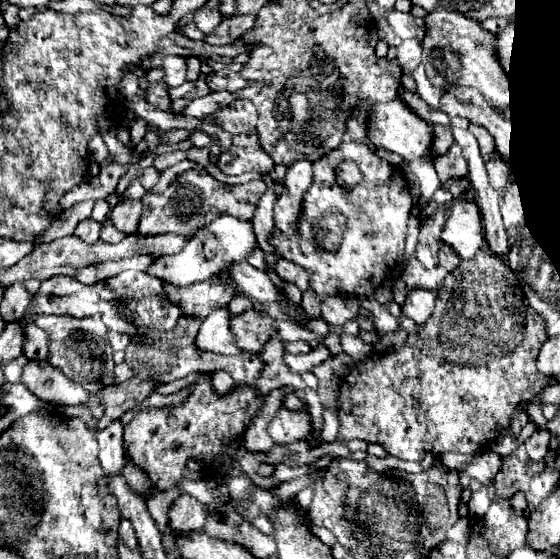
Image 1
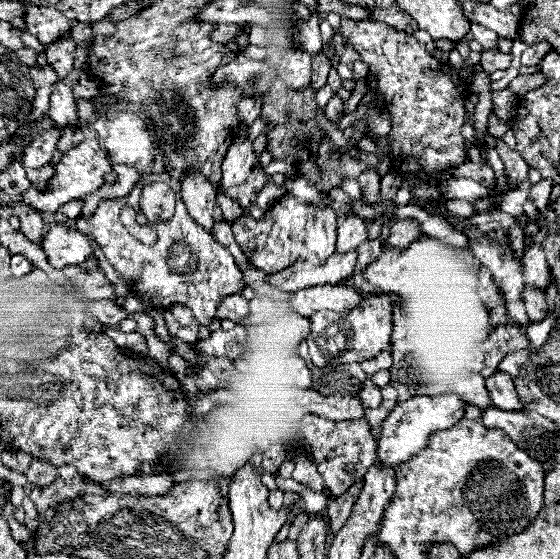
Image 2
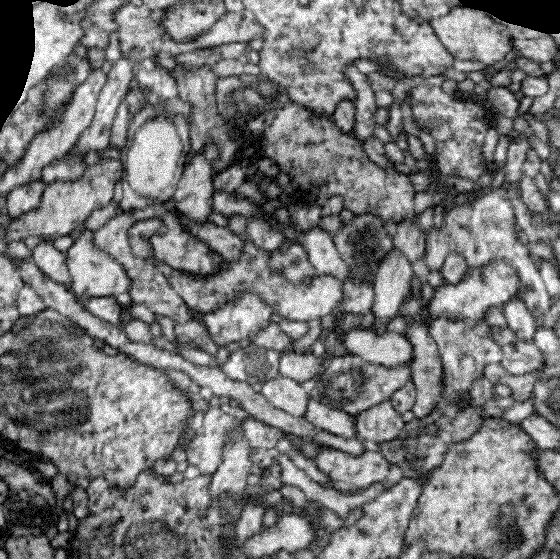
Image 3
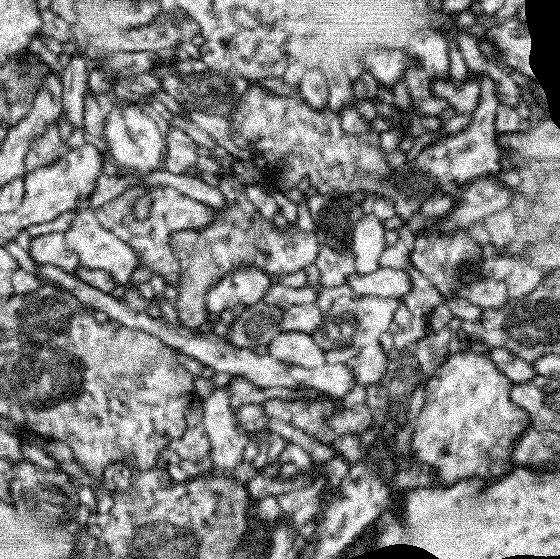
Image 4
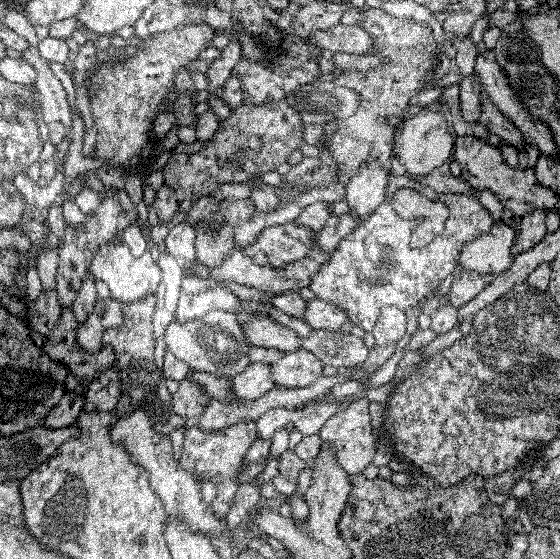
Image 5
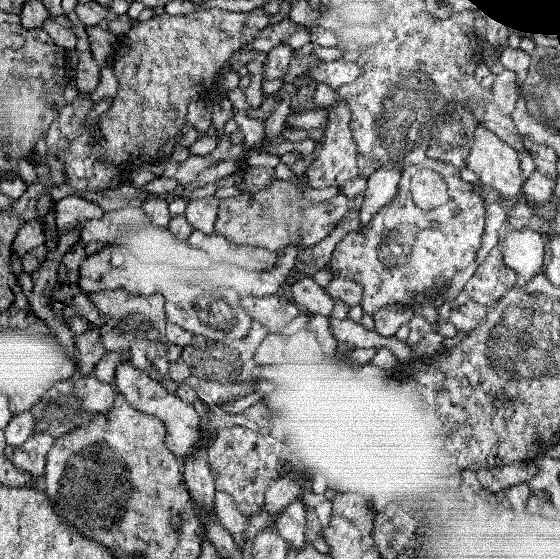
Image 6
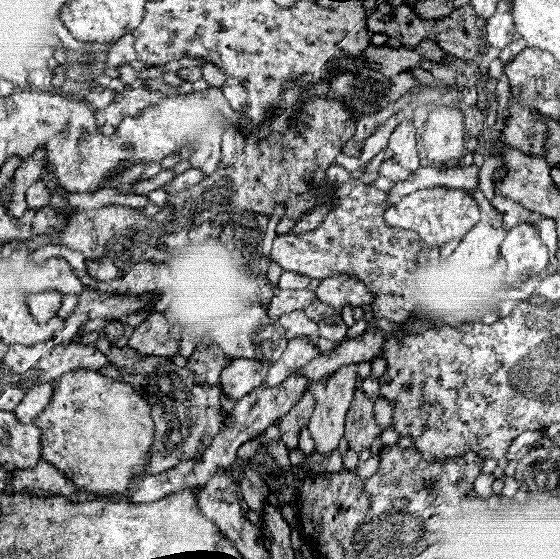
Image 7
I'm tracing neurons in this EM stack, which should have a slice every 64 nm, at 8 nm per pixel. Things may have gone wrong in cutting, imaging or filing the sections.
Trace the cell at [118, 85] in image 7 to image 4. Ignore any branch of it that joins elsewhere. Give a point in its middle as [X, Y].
[460, 0]

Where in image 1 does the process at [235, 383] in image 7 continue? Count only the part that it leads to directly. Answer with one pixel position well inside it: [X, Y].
[214, 336]

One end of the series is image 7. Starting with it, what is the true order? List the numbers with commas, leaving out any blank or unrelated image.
7, 4, 3, 5, 2, 6, 1

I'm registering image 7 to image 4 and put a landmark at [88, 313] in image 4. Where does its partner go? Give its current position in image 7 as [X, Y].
[499, 319]

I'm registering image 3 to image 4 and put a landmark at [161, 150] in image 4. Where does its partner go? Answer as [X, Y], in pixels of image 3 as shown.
[173, 175]

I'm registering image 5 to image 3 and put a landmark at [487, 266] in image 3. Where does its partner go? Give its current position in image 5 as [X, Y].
[102, 242]

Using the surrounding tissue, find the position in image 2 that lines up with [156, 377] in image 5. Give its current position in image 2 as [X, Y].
[400, 371]

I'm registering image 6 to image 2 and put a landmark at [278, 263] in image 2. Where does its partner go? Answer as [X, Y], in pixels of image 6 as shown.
[283, 245]

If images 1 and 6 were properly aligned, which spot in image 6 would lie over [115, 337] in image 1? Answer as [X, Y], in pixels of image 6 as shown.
[174, 330]

